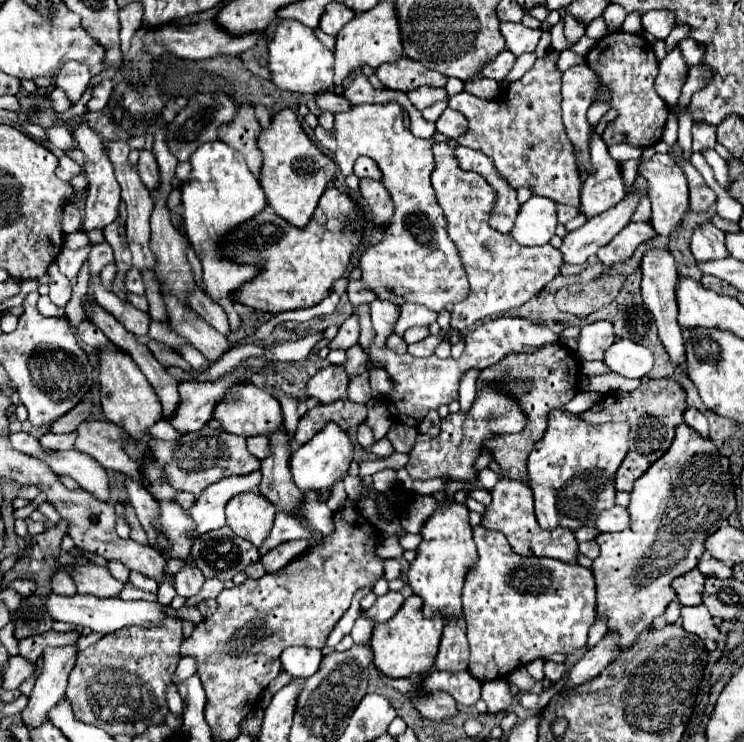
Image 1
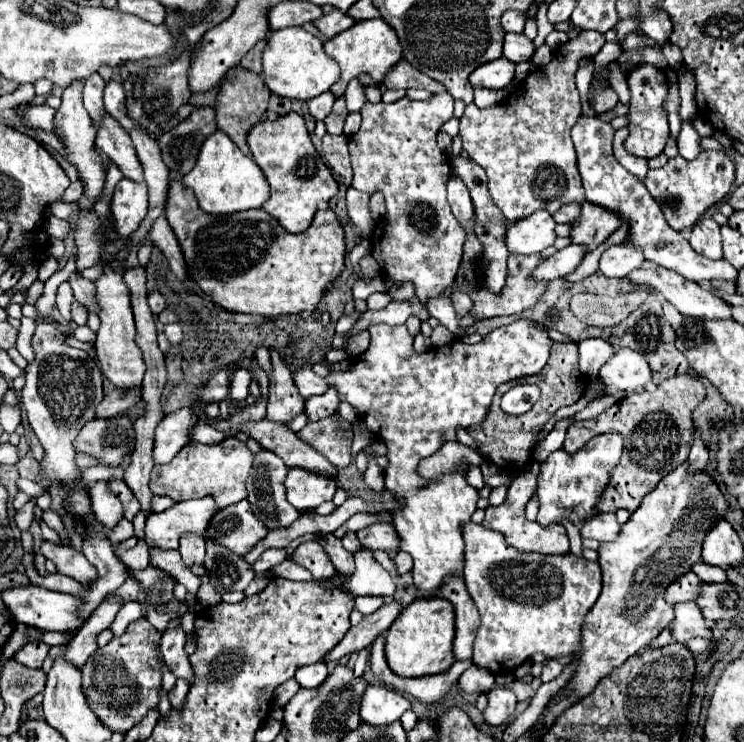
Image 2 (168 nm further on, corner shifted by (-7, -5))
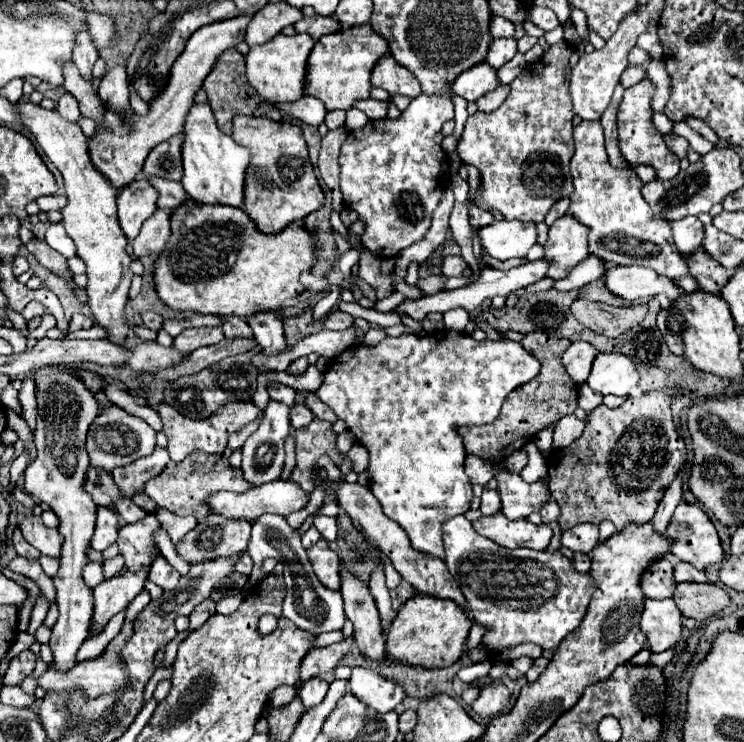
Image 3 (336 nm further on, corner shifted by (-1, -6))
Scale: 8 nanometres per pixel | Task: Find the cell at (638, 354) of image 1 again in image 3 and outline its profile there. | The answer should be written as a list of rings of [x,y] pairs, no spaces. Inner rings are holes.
[[[598,354],[586,384],[602,396],[628,396],[628,392],[638,386],[638,372],[624,354]]]

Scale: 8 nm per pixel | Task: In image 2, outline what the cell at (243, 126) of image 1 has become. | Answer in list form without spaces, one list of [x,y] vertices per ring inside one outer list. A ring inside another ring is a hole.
[[[234,67],[222,79],[220,93],[218,93],[218,103],[216,103],[218,129],[224,131],[242,149],[244,155],[250,155],[246,135],[248,135],[250,127],[254,127],[256,123],[264,121],[264,113],[266,113],[266,107],[268,107],[268,97],[270,97],[270,91],[266,91],[266,87],[262,83],[262,77],[252,73],[252,71],[248,71],[248,69]]]

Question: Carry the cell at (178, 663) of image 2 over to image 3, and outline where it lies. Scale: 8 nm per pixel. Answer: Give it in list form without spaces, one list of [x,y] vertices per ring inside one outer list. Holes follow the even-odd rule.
[[[148,514],[144,520],[124,524],[118,528],[118,550],[126,560],[126,568],[140,570],[142,566],[148,566],[152,562],[152,552],[156,548],[156,542],[152,534],[160,528],[154,514]]]

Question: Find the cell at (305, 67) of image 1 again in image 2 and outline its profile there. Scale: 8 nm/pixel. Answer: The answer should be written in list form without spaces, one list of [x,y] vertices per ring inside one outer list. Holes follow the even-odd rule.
[[[286,27],[274,31],[268,39],[268,45],[262,53],[264,67],[264,85],[278,97],[284,99],[302,99],[308,101],[328,91],[340,77],[340,67],[324,51],[324,45],[318,37],[306,33],[302,27]]]

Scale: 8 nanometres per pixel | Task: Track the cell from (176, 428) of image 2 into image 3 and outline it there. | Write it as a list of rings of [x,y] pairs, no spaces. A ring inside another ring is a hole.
[[[156,448],[150,456],[146,456],[142,460],[136,460],[130,466],[114,468],[112,478],[114,478],[120,494],[126,496],[126,498],[132,498],[138,490],[144,488],[146,480],[158,476],[168,462],[170,462],[168,450]]]

